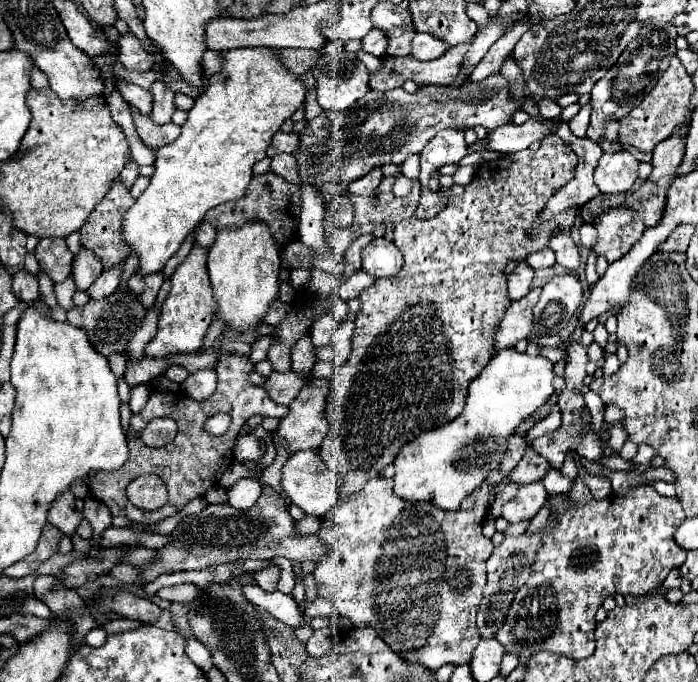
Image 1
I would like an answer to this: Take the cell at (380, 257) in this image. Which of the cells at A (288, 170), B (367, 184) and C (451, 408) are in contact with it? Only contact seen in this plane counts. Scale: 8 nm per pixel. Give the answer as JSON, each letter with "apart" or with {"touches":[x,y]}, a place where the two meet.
{"A":"apart","B":"apart","C":{"touches":[403,262]}}

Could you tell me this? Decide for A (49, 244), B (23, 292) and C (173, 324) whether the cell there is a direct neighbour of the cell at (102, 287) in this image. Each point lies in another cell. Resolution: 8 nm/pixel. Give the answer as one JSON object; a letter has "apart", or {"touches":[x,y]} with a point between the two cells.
{"A":"apart","B":"apart","C":"apart"}

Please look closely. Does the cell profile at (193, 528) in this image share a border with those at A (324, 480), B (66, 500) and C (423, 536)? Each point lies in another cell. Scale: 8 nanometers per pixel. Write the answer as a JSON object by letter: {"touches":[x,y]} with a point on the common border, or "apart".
{"A":{"touches":[313,516]},"B":"apart","C":{"touches":[323,543]}}

